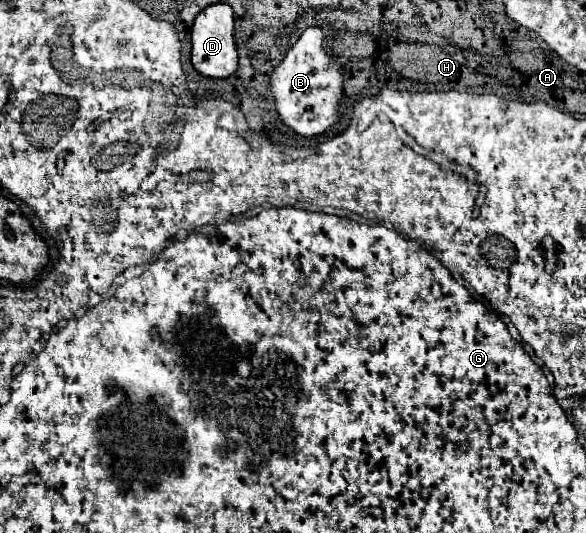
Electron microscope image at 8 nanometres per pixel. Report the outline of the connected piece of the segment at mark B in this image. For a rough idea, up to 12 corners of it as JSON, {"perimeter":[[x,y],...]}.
{"perimeter":[[318,26],[270,74],[282,122],[300,136],[328,130],[342,68]]}

